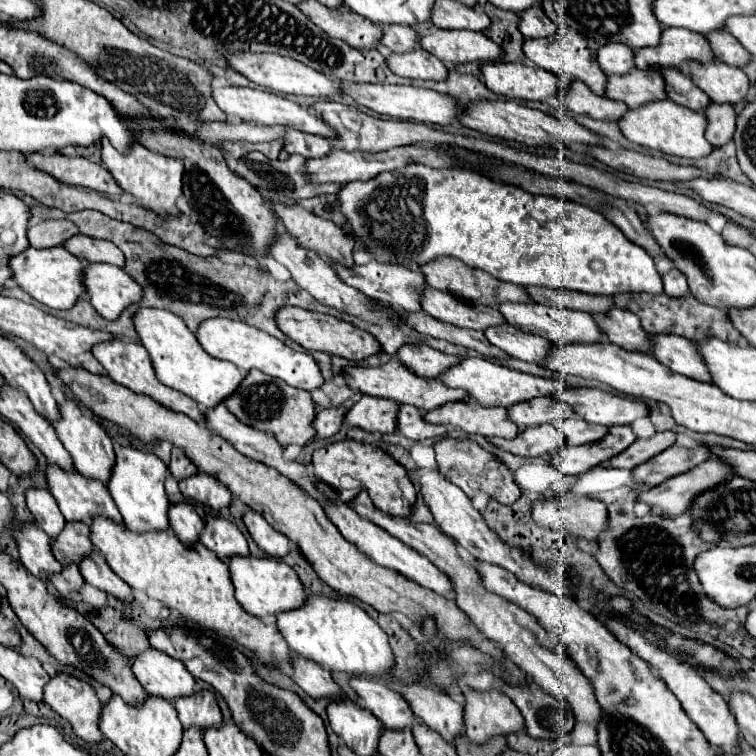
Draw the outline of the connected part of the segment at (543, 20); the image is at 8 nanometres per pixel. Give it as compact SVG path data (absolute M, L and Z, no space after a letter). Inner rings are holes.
M530 7L524 13L518 13L518 29L526 39L552 37L556 35L556 23L544 15L540 7Z

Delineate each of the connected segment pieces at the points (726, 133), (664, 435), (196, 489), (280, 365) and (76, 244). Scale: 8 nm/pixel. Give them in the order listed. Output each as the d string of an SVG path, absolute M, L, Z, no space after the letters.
M710 103L704 115L708 119L708 127L706 127L708 143L712 143L714 147L722 147L728 141L732 141L732 135L736 129L736 113L732 105Z
M662 431L662 433L656 433L650 439L636 439L624 453L620 453L612 459L612 467L634 469L640 463L644 463L644 461L652 459L654 455L662 453L664 449L668 449L674 443L676 443L674 431Z
M196 473L184 481L178 481L178 487L186 499L196 499L214 511L226 509L232 499L232 493L208 473Z
M220 317L208 319L200 325L196 337L206 353L210 353L216 359L230 361L244 371L260 369L262 373L266 373L270 377L278 377L278 379L286 381L288 385L298 387L298 389L306 389L306 391L314 391L324 385L324 377L320 373L320 367L310 353L294 351L294 349L286 347L282 341L278 341L276 337L272 337L272 335L268 335L268 333L264 333L244 321L232 321L232 319L220 319Z
M78 233L72 239L68 239L64 247L72 255L88 263L110 263L116 267L124 267L124 253L112 241L102 241L102 239L94 239Z

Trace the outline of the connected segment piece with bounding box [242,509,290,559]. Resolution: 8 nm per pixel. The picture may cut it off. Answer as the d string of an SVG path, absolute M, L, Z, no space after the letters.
M248 509L242 513L242 521L248 527L256 545L264 553L268 553L270 557L276 557L276 559L282 559L288 555L288 549L290 549L288 539L282 533L278 533L274 527L270 527L270 523L260 513Z

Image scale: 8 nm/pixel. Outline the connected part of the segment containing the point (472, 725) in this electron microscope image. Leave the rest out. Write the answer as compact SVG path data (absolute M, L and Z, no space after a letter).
M466 689L464 701L464 733L476 743L524 729L518 707L498 689Z

